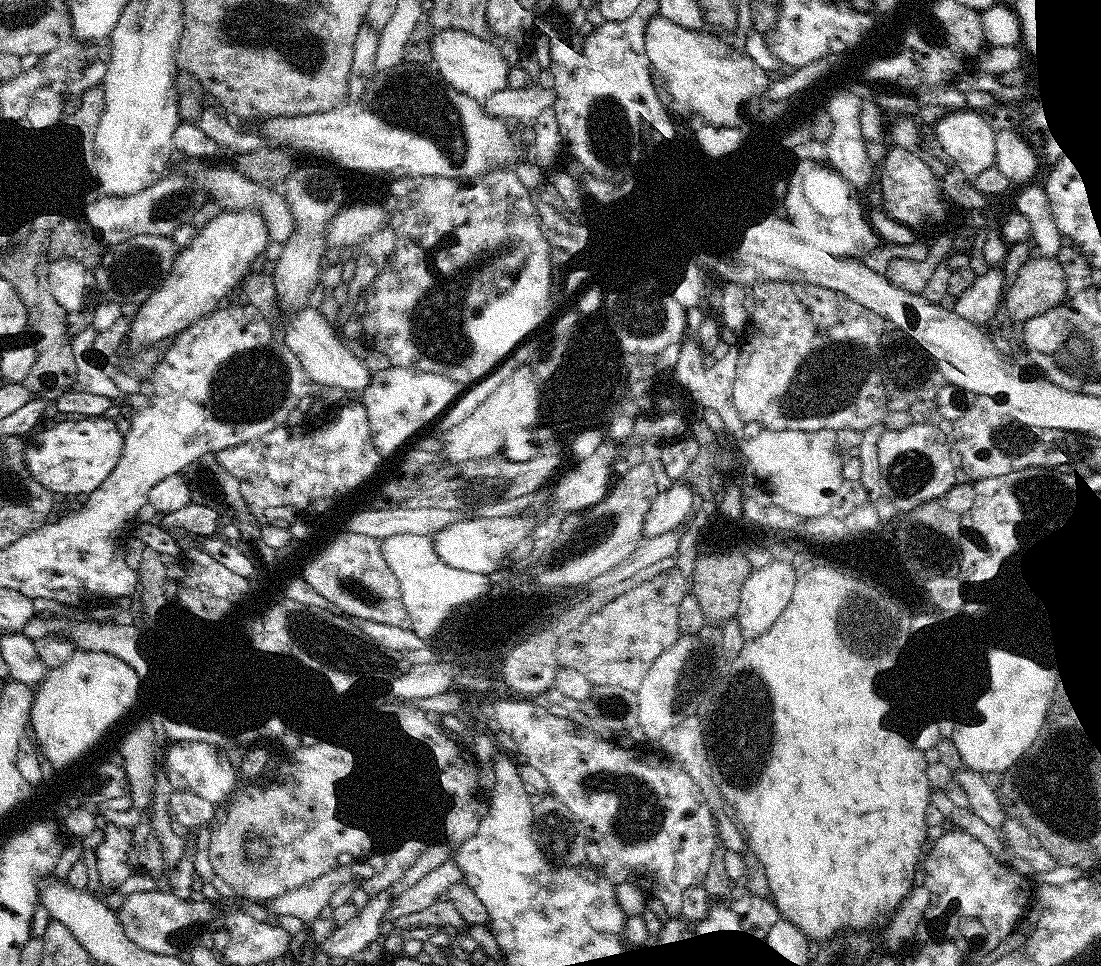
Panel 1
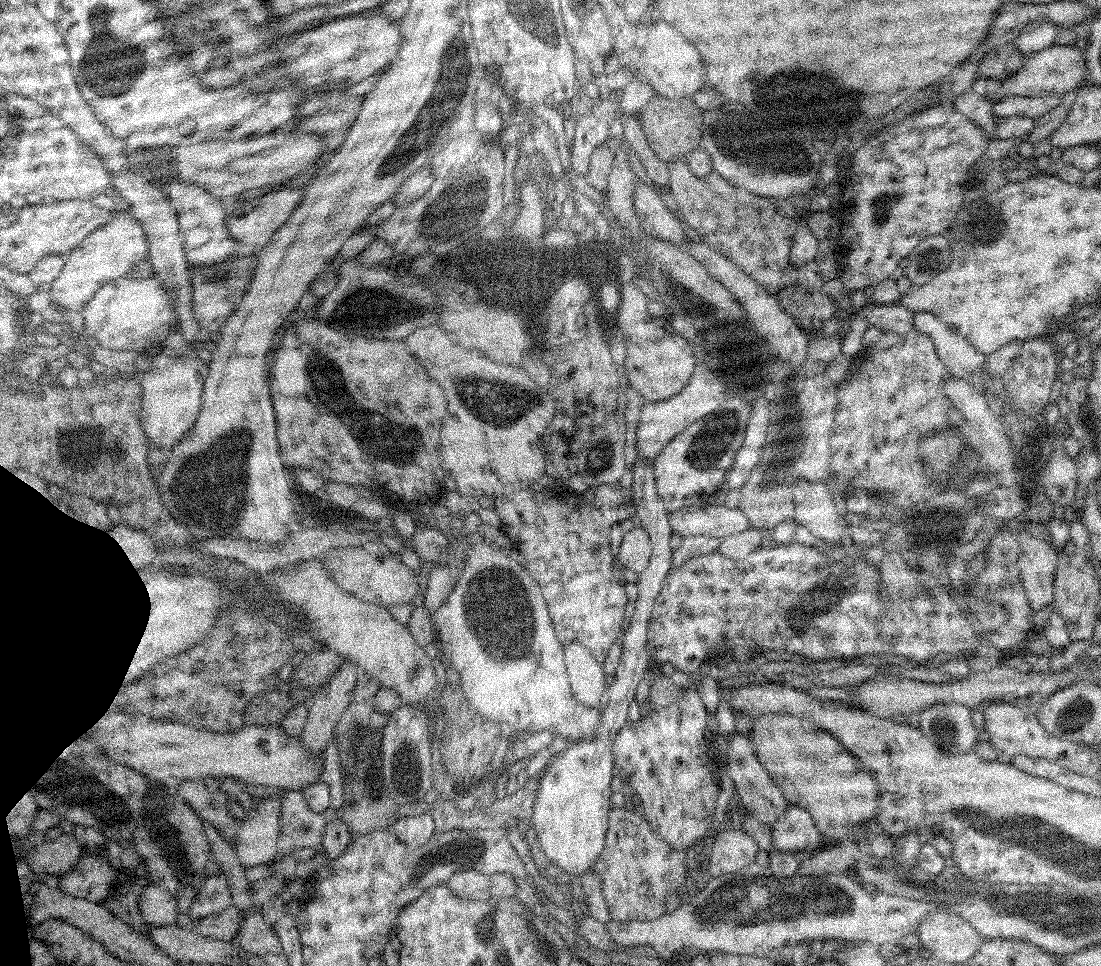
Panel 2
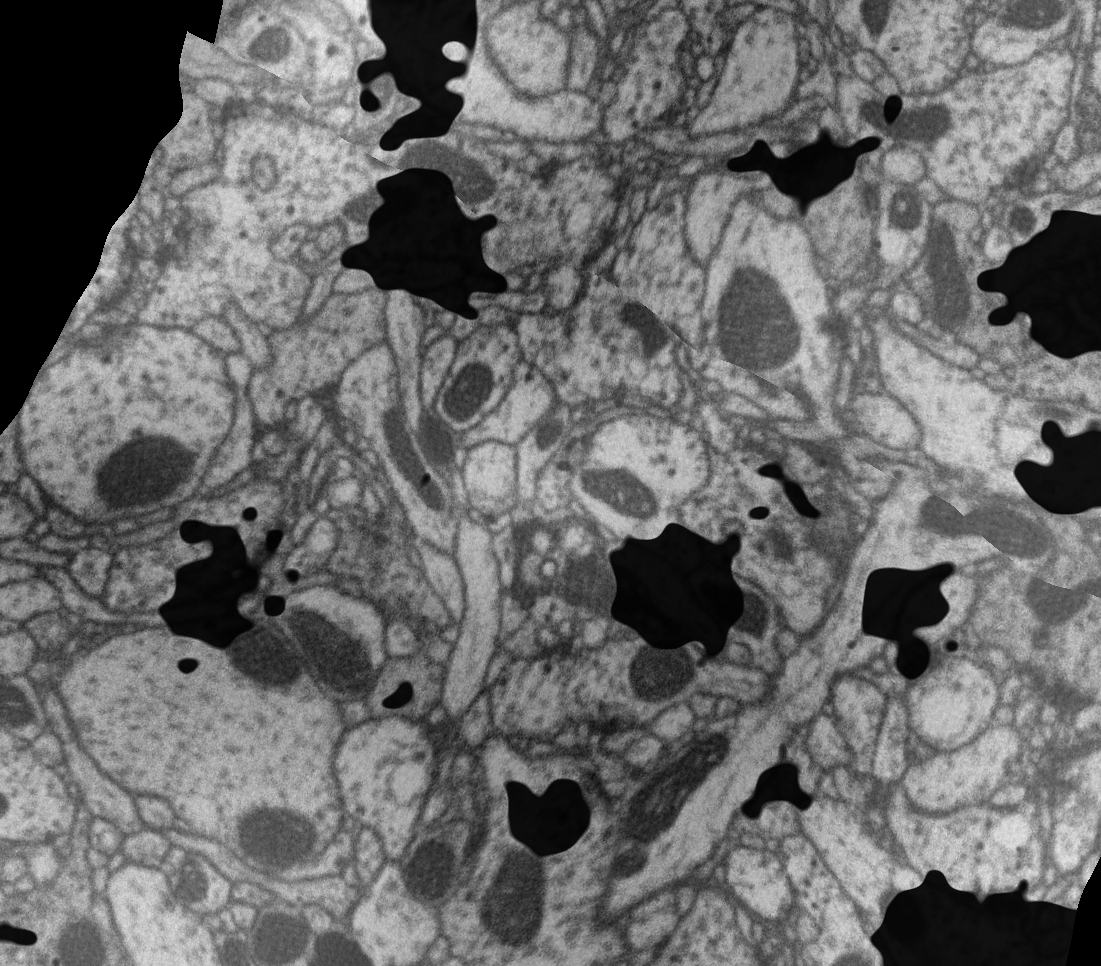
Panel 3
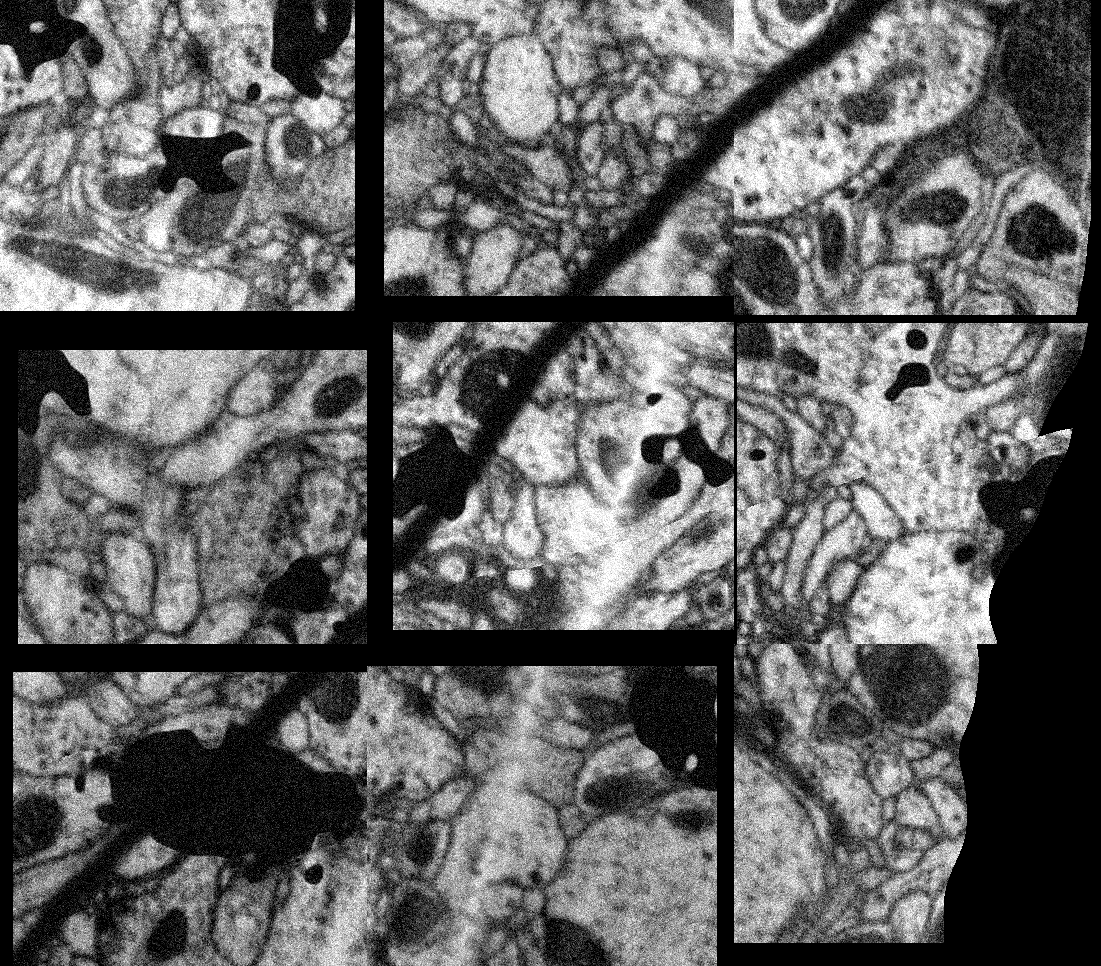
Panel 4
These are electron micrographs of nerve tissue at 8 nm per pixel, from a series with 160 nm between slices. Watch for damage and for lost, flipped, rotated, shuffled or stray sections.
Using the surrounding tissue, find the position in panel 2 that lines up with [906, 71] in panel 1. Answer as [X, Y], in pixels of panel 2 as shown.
[152, 27]

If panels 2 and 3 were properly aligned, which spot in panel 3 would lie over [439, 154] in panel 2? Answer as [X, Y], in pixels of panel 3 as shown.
[683, 730]

